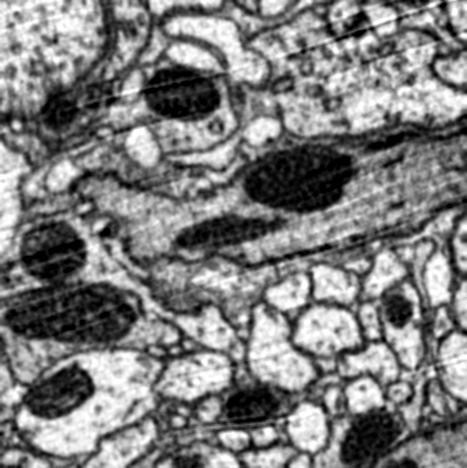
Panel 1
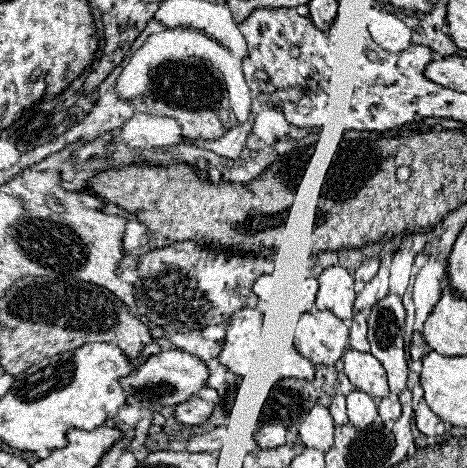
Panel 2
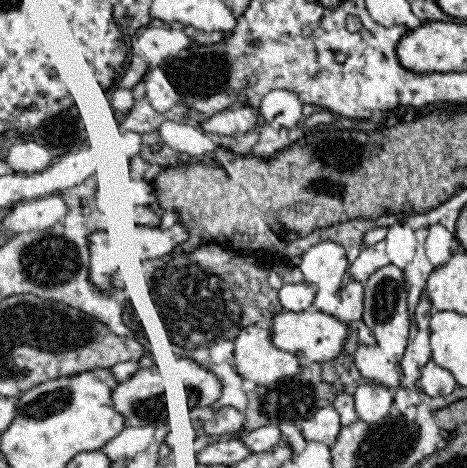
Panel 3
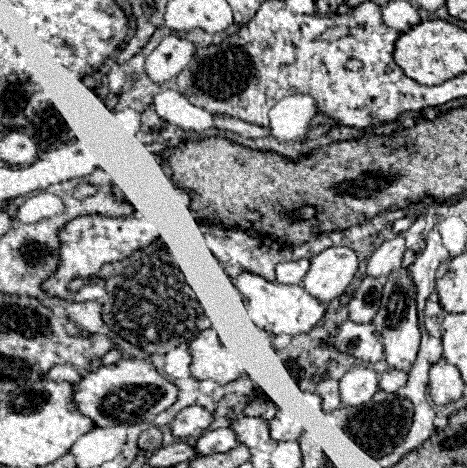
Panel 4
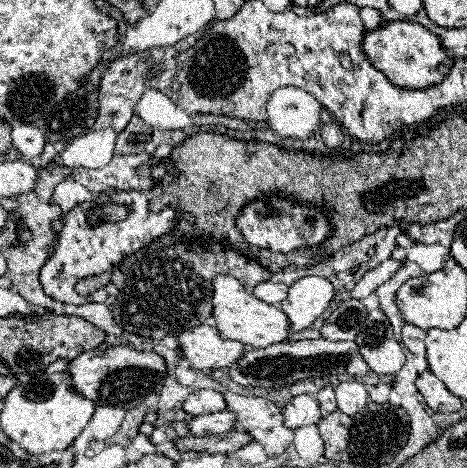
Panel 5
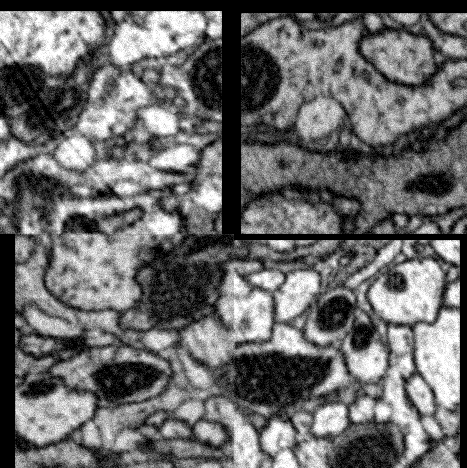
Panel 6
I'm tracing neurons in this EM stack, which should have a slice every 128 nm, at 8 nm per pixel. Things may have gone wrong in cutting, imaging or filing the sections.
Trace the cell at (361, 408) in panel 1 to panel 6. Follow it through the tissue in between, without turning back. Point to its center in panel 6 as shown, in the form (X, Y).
(331, 420)

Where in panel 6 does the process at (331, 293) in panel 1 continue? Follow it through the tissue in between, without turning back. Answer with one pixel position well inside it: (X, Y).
(301, 288)

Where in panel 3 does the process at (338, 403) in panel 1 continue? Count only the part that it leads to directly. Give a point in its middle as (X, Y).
(345, 404)

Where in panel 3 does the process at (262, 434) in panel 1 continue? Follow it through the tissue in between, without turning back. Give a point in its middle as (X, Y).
(261, 441)

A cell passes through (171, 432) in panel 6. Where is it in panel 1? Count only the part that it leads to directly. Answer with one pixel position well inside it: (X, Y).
(235, 440)

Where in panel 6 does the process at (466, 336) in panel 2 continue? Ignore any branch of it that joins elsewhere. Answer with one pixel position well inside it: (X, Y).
(413, 291)

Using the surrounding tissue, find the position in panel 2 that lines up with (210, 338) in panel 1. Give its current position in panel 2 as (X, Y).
(201, 341)

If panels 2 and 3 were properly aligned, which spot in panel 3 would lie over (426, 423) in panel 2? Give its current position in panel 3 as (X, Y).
(435, 385)

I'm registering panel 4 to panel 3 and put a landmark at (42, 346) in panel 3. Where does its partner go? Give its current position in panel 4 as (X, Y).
(29, 342)

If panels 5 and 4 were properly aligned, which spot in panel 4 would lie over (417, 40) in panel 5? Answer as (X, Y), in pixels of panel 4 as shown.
(434, 33)

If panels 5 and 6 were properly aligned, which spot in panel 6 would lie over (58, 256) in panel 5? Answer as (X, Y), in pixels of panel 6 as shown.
(70, 262)

